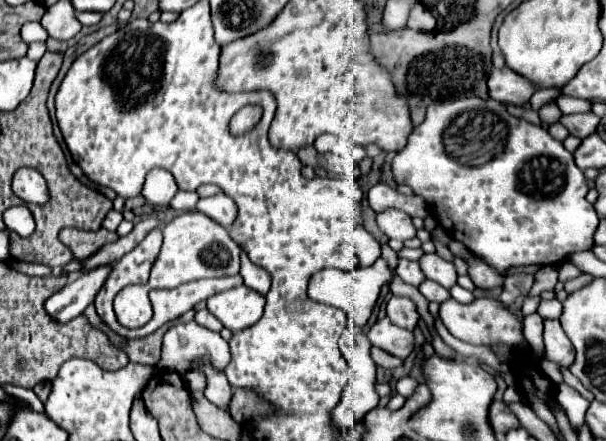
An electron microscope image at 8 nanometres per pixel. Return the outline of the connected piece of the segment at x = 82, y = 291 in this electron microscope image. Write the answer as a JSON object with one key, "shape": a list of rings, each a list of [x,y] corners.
{"shape":[[[97,267],[85,271],[75,281],[69,281],[63,289],[53,293],[45,301],[45,311],[49,313],[49,317],[57,319],[57,323],[69,323],[71,319],[79,317],[85,311],[85,307],[93,303],[109,271],[111,267]]]}

